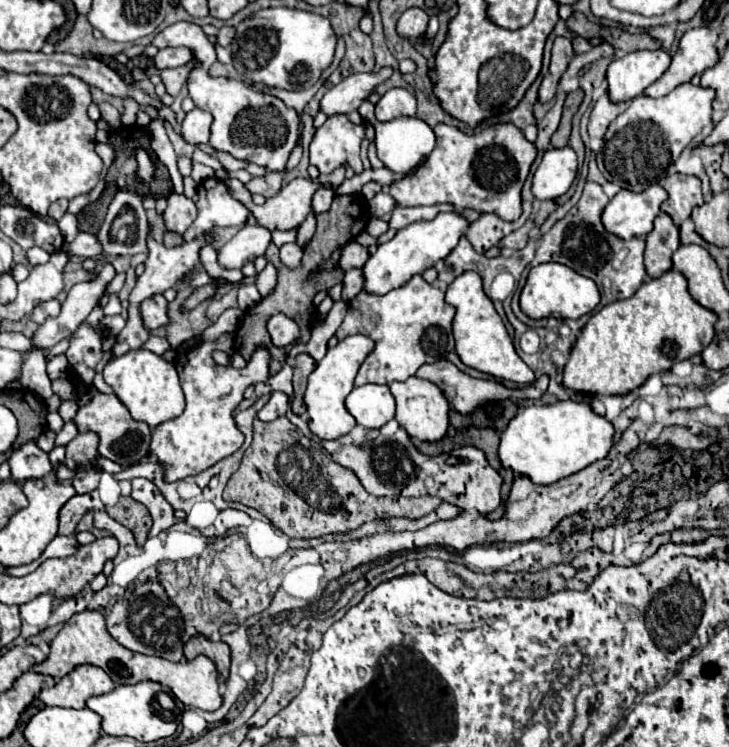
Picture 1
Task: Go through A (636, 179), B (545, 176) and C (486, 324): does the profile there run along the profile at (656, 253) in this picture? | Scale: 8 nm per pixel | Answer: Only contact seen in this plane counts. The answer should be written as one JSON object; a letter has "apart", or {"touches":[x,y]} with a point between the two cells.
{"A":"apart","B":"apart","C":"apart"}

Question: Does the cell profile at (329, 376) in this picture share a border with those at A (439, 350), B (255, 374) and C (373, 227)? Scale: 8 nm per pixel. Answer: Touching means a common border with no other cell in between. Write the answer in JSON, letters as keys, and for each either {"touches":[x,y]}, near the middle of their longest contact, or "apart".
{"A":{"touches":[366,356]},"B":"apart","C":"apart"}

